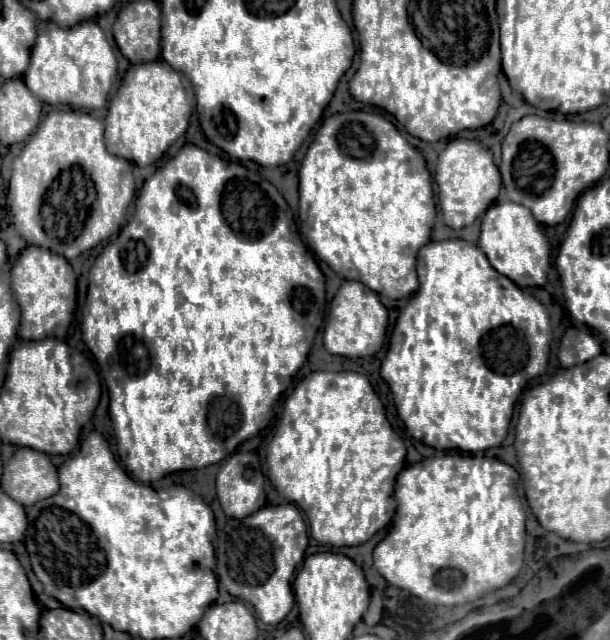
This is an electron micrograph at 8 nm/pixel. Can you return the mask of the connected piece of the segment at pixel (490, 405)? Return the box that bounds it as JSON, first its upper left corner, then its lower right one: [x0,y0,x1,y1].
[380,239,550,451]

